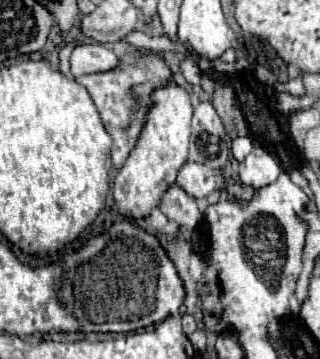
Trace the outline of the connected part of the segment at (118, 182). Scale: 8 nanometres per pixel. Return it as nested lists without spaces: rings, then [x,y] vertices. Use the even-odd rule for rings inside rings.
[[[170,82],[166,86],[154,88],[150,94],[150,110],[146,114],[144,128],[138,136],[134,150],[130,152],[126,164],[118,170],[114,178],[114,206],[122,216],[140,218],[148,216],[152,208],[158,206],[162,192],[176,180],[178,168],[188,158],[188,138],[190,138],[190,120],[192,120],[192,104],[188,92]]]

